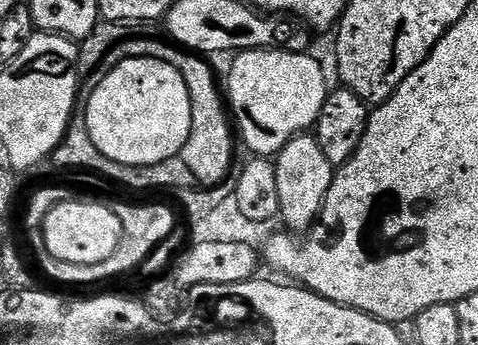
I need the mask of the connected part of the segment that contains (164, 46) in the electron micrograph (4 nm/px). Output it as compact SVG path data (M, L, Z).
M130 39L124 41L121 45L117 45L103 59L103 63L99 63L99 67L95 71L91 71L91 75L87 75L77 87L77 104L74 108L67 131L63 135L63 139L57 144L57 149L51 158L52 164L57 164L61 169L75 169L75 171L85 171L85 136L89 134L87 131L87 123L85 122L85 111L87 103L91 99L91 94L95 92L95 87L99 87L99 83L103 83L103 79L111 71L115 71L115 67L119 67L119 63L123 63L127 59L135 59L136 57L146 57L147 59L159 59L163 63L171 63L171 67L175 67L175 71L179 71L179 75L183 75L183 83L187 83L187 91L191 95L191 103L196 101L217 101L222 96L222 90L217 89L217 77L213 74L213 69L208 65L204 56L190 53L168 40L162 41L137 41L138 39Z

